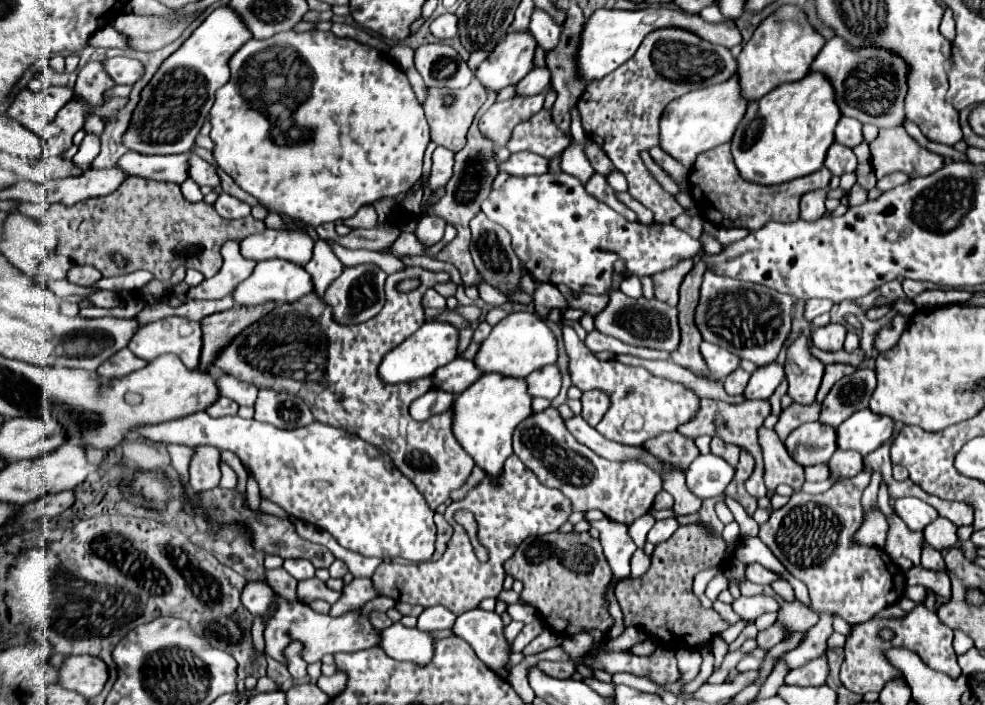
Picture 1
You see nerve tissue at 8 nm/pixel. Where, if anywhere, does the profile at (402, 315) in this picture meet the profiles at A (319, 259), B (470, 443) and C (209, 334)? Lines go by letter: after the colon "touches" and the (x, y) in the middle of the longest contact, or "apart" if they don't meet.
A: touches (317, 296)
B: touches (457, 440)
C: touches (241, 332)

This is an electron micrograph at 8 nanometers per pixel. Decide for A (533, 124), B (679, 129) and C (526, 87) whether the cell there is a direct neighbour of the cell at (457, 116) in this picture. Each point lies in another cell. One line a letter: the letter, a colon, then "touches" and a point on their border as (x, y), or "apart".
A: apart
B: apart
C: apart

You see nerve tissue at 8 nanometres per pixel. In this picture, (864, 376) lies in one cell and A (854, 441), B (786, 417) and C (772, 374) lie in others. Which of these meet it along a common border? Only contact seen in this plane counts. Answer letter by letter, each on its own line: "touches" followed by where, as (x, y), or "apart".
A: touches (851, 415)
B: touches (819, 412)
C: apart

